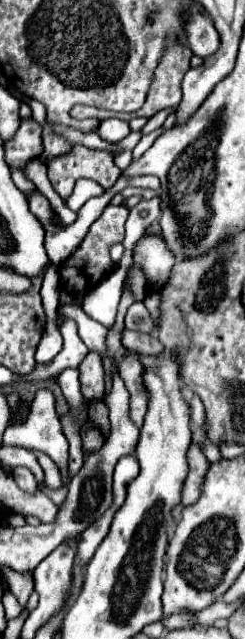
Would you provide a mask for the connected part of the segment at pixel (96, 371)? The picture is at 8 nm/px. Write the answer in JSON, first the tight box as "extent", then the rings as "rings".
{"extent":[78,353,104,403],"rings":[[[88,353],[78,369],[80,369],[80,383],[82,383],[82,393],[84,393],[86,401],[88,403],[102,401],[102,397],[104,397],[102,357],[98,353]]]}

